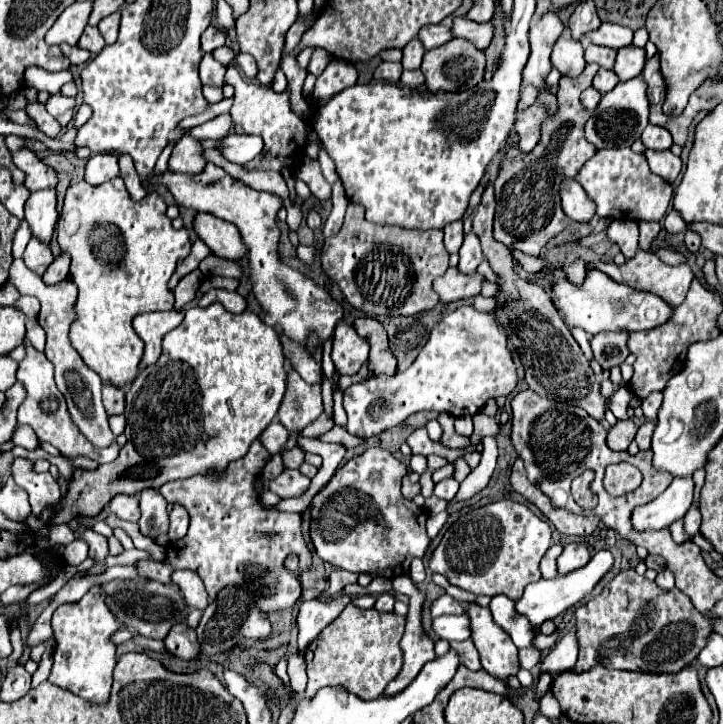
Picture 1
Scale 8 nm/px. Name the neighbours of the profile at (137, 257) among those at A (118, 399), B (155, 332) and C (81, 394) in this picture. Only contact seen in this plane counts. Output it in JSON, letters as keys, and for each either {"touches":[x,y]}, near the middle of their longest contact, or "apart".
{"A":{"touches":[113,384]},"B":{"touches":[140,337]},"C":{"touches":[69,332]}}

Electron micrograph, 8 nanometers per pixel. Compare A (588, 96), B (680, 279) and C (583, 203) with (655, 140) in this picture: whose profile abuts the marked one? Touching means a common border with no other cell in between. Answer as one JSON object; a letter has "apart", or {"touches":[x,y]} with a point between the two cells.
{"A":"apart","B":"apart","C":"apart"}

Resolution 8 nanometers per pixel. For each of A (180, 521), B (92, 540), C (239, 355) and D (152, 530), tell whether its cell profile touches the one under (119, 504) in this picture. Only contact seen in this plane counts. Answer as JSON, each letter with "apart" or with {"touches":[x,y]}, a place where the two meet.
{"A":"apart","B":"apart","C":{"touches":[117,494]},"D":{"touches":[139,508]}}

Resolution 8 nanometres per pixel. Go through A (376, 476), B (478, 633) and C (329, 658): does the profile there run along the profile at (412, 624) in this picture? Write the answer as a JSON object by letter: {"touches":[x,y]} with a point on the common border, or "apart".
{"A":{"touches":[399,575]},"B":"apart","C":{"touches":[401,655]}}

